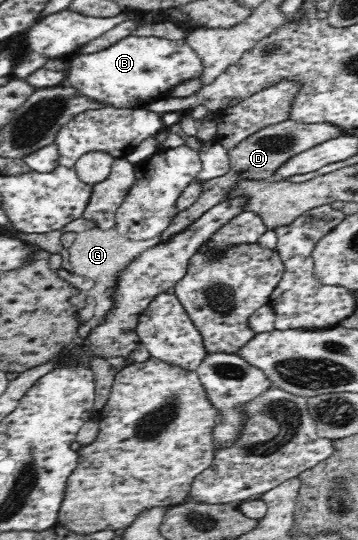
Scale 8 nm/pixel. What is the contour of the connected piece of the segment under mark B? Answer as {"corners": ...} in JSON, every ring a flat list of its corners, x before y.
{"corners":[[127,36,108,48,87,55,74,56,65,68,64,84,74,88,80,95,92,99,104,106,121,109,138,109,150,99,166,99,169,92,180,83,193,78,200,78,203,73,203,62,196,51,185,41,170,40,167,36]]}

